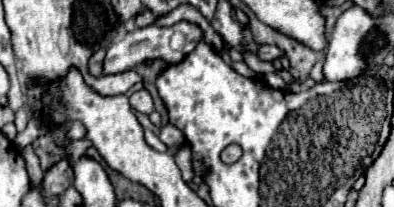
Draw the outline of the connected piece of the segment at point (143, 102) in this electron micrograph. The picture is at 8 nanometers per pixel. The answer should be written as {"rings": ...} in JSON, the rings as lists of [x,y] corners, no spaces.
{"rings":[[[138,90],[130,96],[130,106],[138,112],[144,112],[144,114],[150,114],[154,110],[154,104],[152,104],[152,96],[148,90]]]}

